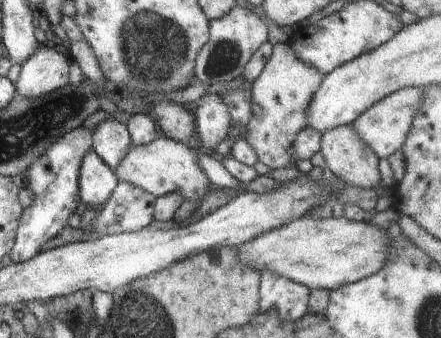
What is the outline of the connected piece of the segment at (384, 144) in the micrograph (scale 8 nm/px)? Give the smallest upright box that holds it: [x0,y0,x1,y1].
[352,88,422,160]

